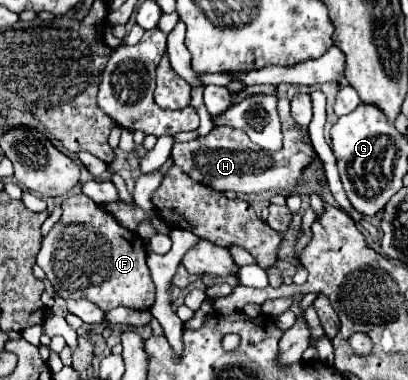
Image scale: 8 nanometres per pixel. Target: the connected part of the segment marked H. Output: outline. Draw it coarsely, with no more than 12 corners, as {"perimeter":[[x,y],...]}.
{"perimeter":[[277,103],[283,147],[265,151],[233,127],[177,143],[193,181],[237,195],[283,191],[317,159]]}

